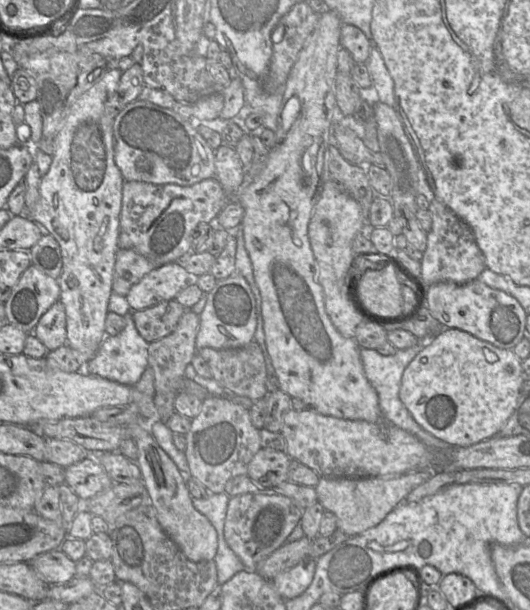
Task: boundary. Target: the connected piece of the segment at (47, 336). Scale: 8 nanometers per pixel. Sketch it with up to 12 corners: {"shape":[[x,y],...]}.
{"shape":[[58,300],[32,333],[49,351],[67,343],[66,311]]}

